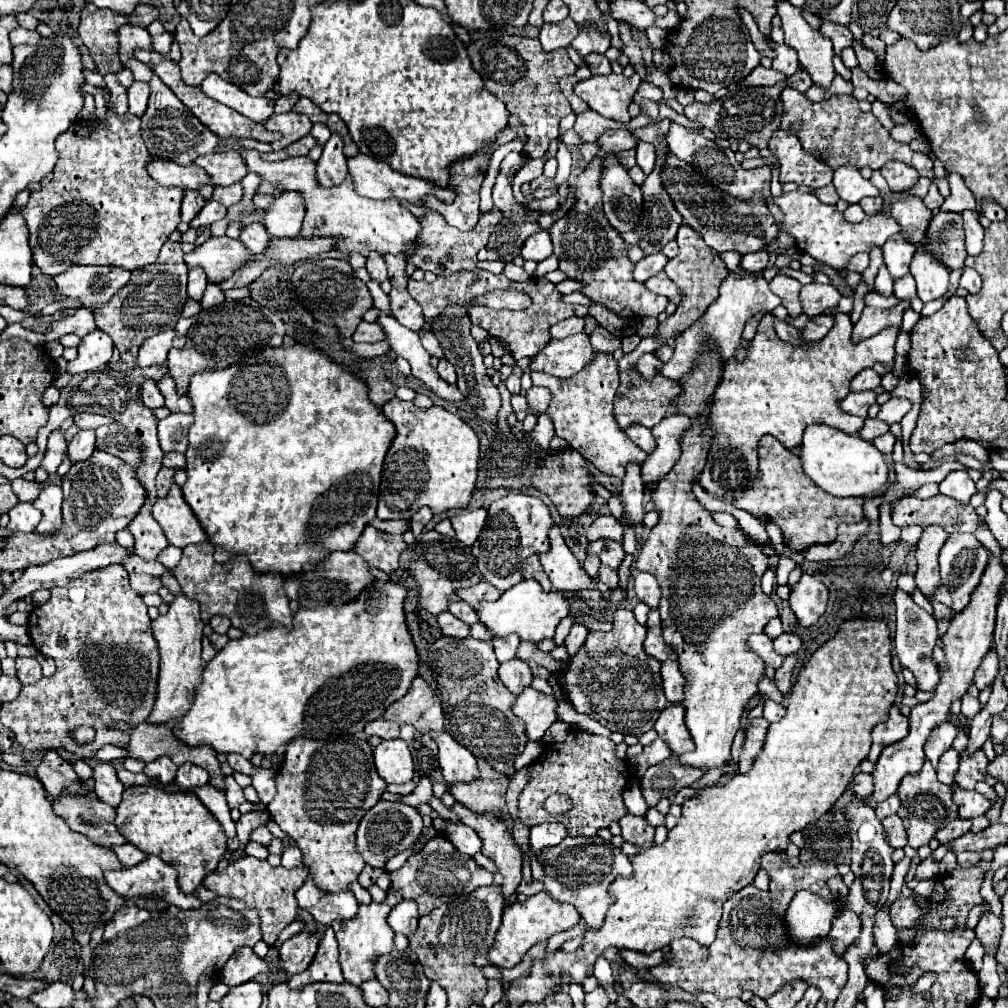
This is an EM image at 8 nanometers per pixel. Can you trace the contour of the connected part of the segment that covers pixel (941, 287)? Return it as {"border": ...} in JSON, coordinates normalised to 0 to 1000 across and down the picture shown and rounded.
{"border":[[[921,251],[907,253],[903,271],[907,273],[907,277],[911,281],[911,295],[917,301],[935,297],[940,291],[940,285],[942,285],[940,267],[931,263],[931,259],[927,259],[927,255],[921,255]]]}

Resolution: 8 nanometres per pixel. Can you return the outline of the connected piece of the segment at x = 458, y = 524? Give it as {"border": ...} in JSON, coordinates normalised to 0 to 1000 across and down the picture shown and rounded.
{"border":[[[456,505],[446,513],[446,517],[452,527],[452,535],[460,541],[468,541],[482,519],[482,505]]]}

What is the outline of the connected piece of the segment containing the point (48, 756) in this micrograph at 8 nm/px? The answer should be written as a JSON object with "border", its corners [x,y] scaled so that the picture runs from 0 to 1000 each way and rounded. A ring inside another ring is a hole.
{"border":[[[54,743],[44,745],[44,751],[36,761],[36,771],[52,791],[58,791],[62,787],[91,785],[91,779],[79,779],[73,763]]]}

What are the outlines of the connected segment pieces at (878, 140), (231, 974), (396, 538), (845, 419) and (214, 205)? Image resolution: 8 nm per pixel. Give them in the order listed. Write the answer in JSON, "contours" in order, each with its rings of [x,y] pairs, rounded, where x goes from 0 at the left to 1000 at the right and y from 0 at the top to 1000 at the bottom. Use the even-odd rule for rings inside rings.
{"contours":[[[[778,86],[776,90],[776,102],[778,102],[778,114],[776,114],[776,128],[780,130],[786,130],[796,146],[800,148],[800,152],[808,154],[810,158],[817,160],[819,164],[823,164],[825,168],[833,166],[833,164],[847,164],[847,166],[857,166],[861,164],[863,168],[873,168],[877,162],[881,160],[895,160],[899,164],[905,164],[907,168],[911,168],[913,174],[919,174],[919,176],[927,176],[927,170],[925,170],[925,158],[917,152],[909,152],[903,148],[903,144],[899,142],[891,142],[883,136],[881,128],[875,126],[875,122],[867,116],[867,112],[857,112],[853,110],[851,106],[851,98],[845,96],[845,94],[825,94],[823,100],[817,100],[817,102],[806,102],[798,96],[798,92],[786,88],[786,86]]],[[[236,939],[228,953],[222,957],[222,975],[226,979],[250,973],[256,965],[266,963],[266,957],[262,951],[258,951],[248,939]]],[[[365,521],[355,535],[355,541],[351,547],[355,547],[367,563],[379,564],[383,568],[389,568],[395,563],[397,547],[403,543],[399,531],[381,529],[369,521]]],[[[825,307],[825,311],[827,311],[831,322],[827,322],[827,326],[825,326],[815,338],[804,340],[804,342],[800,342],[800,344],[788,344],[788,342],[782,342],[782,340],[774,338],[772,332],[770,332],[770,328],[768,328],[768,313],[766,313],[766,311],[760,311],[760,313],[754,316],[750,334],[744,338],[742,354],[740,354],[736,360],[728,356],[728,358],[722,358],[722,360],[718,362],[716,378],[714,378],[714,382],[710,384],[708,394],[706,394],[706,396],[708,396],[708,402],[706,402],[706,412],[704,412],[704,426],[708,426],[710,430],[706,430],[706,434],[704,434],[704,439],[706,439],[706,441],[704,441],[704,447],[702,447],[702,453],[700,453],[700,461],[698,461],[698,467],[692,471],[694,483],[698,483],[698,485],[700,485],[702,489],[706,489],[708,493],[718,493],[720,489],[732,489],[732,487],[740,485],[742,479],[746,479],[746,477],[752,473],[752,451],[750,451],[750,443],[752,443],[752,439],[754,439],[754,436],[756,436],[758,432],[768,432],[768,434],[770,434],[776,441],[780,441],[782,445],[790,445],[790,443],[796,441],[796,430],[798,430],[798,426],[800,426],[804,420],[817,420],[817,422],[829,424],[829,426],[833,426],[833,428],[837,428],[837,430],[851,430],[851,428],[855,426],[857,416],[851,414],[851,412],[843,412],[843,410],[835,408],[835,406],[833,406],[833,398],[843,390],[843,378],[845,378],[855,366],[865,364],[865,362],[871,360],[871,358],[873,358],[873,360],[879,360],[881,364],[885,364],[887,352],[889,352],[887,340],[889,340],[889,334],[891,334],[891,326],[879,326],[879,328],[873,328],[871,332],[863,334],[863,336],[857,336],[857,338],[853,338],[853,340],[847,340],[847,338],[845,338],[845,318],[843,318],[843,314],[837,313],[837,311],[831,311],[829,307]]],[[[204,199],[204,203],[200,205],[200,209],[188,219],[188,225],[196,227],[196,225],[202,225],[202,223],[210,223],[218,217],[224,215],[224,205],[216,199]]]]}

